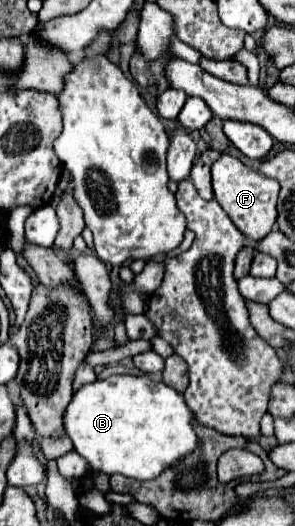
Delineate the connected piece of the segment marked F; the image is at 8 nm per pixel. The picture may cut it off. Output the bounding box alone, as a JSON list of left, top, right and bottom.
[213,155,279,241]

